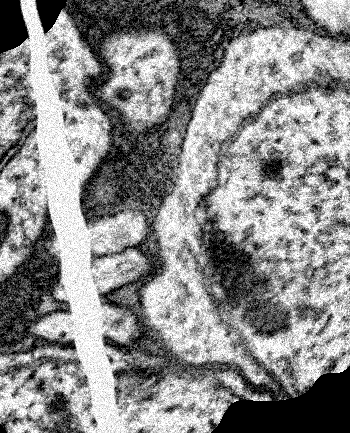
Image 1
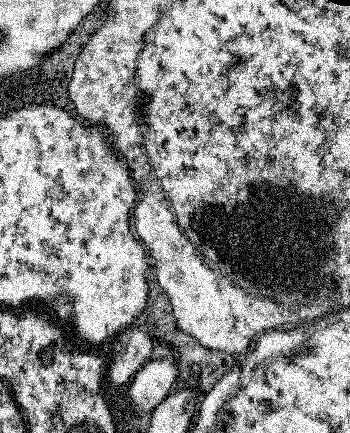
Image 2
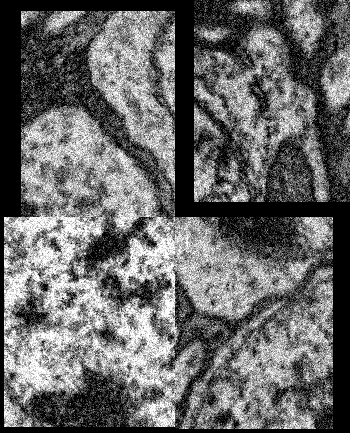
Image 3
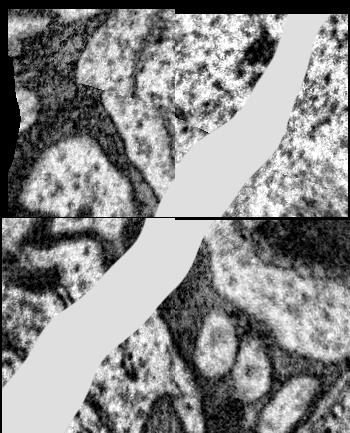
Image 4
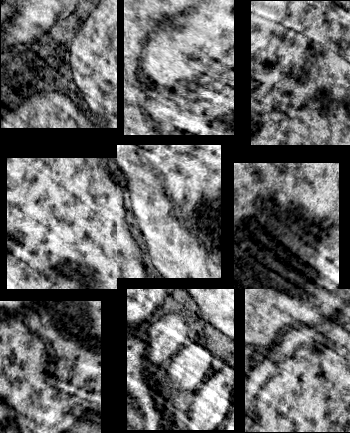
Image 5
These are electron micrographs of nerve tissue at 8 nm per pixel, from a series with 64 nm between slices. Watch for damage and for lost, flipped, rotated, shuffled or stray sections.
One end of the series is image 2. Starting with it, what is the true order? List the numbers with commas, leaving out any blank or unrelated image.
2, 5, 3, 4, 1

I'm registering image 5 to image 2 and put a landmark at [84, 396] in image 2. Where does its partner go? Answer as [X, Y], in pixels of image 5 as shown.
[85, 403]

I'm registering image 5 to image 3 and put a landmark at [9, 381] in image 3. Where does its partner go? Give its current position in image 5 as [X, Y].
[174, 186]

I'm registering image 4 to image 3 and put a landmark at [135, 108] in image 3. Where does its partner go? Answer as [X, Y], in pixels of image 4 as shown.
[136, 128]

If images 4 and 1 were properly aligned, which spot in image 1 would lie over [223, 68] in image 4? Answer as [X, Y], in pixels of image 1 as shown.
[342, 173]

